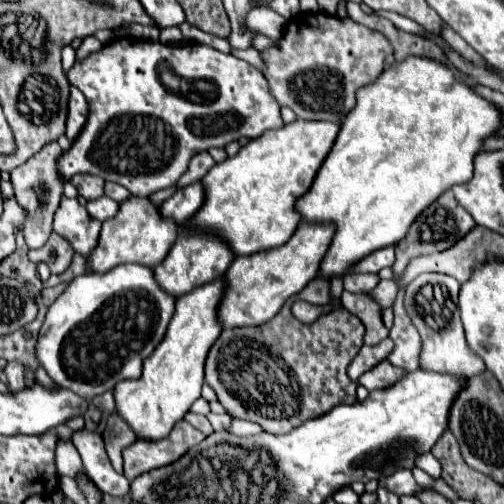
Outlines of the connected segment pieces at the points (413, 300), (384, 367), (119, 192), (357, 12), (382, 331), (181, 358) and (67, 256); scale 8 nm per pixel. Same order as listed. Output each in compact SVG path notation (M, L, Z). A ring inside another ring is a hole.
M420 273L408 287L404 305L408 315L412 317L412 323L420 331L424 353L422 353L422 369L432 369L438 373L452 373L460 377L474 377L476 373L482 373L486 369L484 361L472 353L472 349L466 343L462 321L460 321L460 309L458 309L458 291L460 283L444 273Z
M382 361L380 365L376 365L374 369L370 369L368 373L364 373L358 383L362 387L366 387L368 391L374 391L374 389L384 389L392 383L396 383L400 379L400 375L404 375L406 371L404 369L396 369L394 365L390 365L388 361Z
M106 183L106 197L110 197L110 199L114 199L114 201L122 203L122 201L126 201L126 199L130 197L130 193L128 193L124 187L120 187L120 185Z
M348 1L348 15L352 21L372 29L372 31L378 31L382 33L392 49L394 49L394 57L396 61L404 61L408 55L424 55L424 57L430 57L430 59L440 59L444 63L448 63L448 59L440 53L440 49L436 49L436 43L428 41L426 37L420 37L420 35L412 35L412 33L406 33L406 31L400 31L394 27L394 23L390 23L388 19L378 19L378 17L372 17L372 15L366 15L358 3L352 3Z
M344 291L340 297L340 303L346 311L356 315L364 323L364 327L368 331L368 339L364 339L364 343L378 345L382 339L388 337L388 329L384 327L384 323L380 319L380 307L366 293L354 295L354 293Z
M218 277L206 285L192 289L176 299L176 313L168 331L154 353L144 361L140 379L126 379L114 387L116 411L126 423L146 441L164 439L172 427L190 411L192 403L200 397L204 385L204 361L212 343L220 337L222 325L218 321L218 307L224 297L226 277Z
M52 233L44 247L36 251L28 251L28 259L32 263L46 263L50 267L50 273L64 273L72 263L72 247L64 237Z

